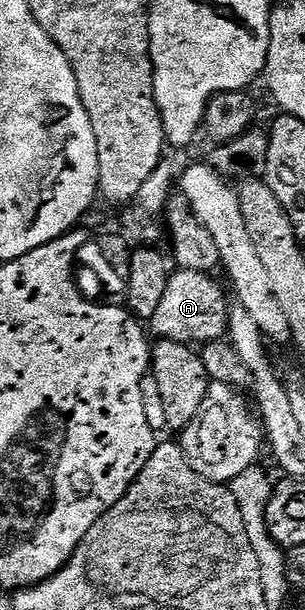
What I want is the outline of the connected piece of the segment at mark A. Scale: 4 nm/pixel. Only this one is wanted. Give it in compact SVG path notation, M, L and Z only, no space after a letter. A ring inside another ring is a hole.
M174 270L171 281L167 281L167 293L163 293L163 301L159 309L155 309L155 317L151 321L152 334L157 339L170 339L190 345L204 345L221 341L226 338L229 329L230 300L225 300L225 295L213 284L214 276L208 271L182 271Z

